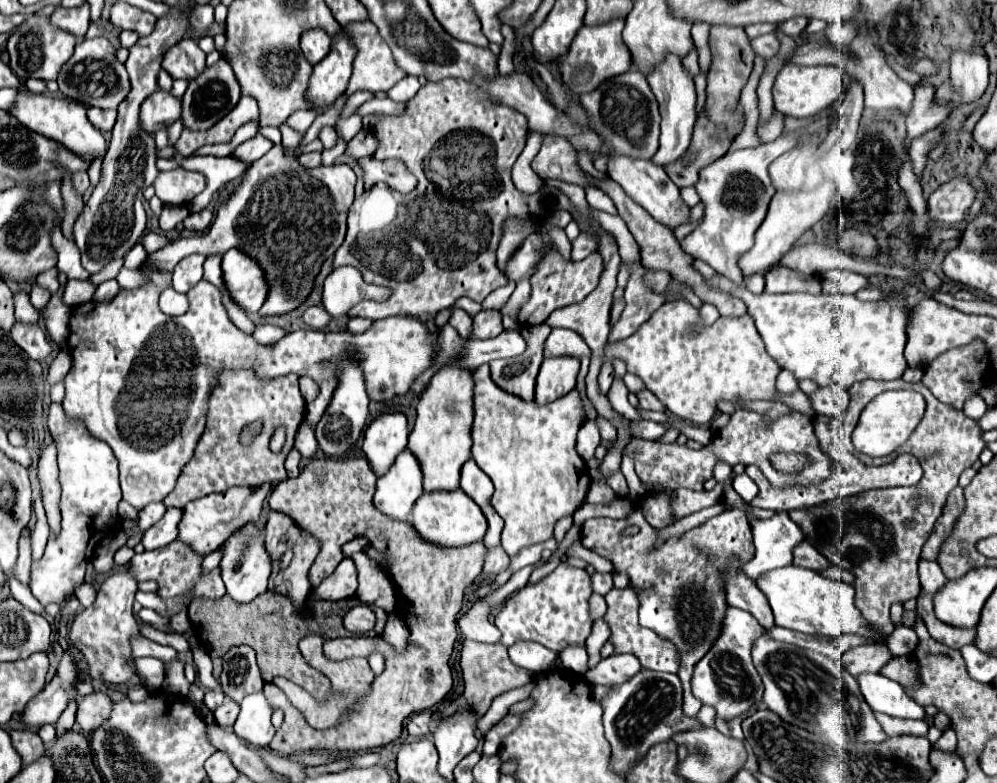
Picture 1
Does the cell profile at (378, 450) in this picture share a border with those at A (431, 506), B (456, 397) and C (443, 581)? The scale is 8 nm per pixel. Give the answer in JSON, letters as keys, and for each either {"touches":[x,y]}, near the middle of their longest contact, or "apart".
{"A":"apart","B":{"touches":[407,439]},"C":{"touches":[370,466]}}

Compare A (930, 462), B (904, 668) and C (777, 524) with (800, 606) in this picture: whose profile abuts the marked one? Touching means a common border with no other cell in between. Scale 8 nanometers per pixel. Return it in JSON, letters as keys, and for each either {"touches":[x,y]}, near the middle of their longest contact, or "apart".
{"A":{"touches":[862,615]},"B":"apart","C":{"touches":[771,570]}}

